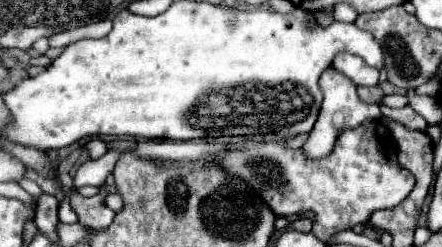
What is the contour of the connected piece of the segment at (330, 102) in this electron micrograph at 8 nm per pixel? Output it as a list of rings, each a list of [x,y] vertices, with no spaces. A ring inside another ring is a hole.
[[[333,67],[323,72],[319,80],[319,86],[322,92],[324,92],[324,102],[322,102],[318,120],[314,124],[314,130],[310,132],[308,140],[302,146],[302,152],[306,154],[306,158],[322,158],[322,156],[328,156],[332,152],[338,136],[344,130],[356,128],[356,126],[360,126],[366,120],[380,120],[382,118],[380,106],[368,106],[366,102],[362,102],[358,98],[358,94],[356,94],[356,85]]]

